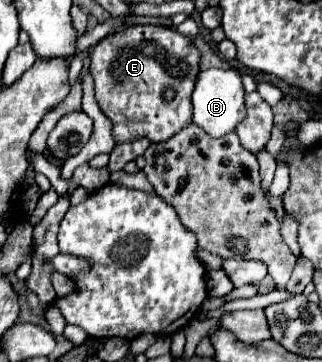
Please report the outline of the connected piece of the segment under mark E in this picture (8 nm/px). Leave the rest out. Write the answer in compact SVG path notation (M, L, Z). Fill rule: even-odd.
M127 26L105 36L91 50L91 74L95 78L95 100L105 116L113 122L115 142L127 142L147 136L151 142L163 142L179 128L191 122L191 92L199 74L201 52L175 28L163 26Z

